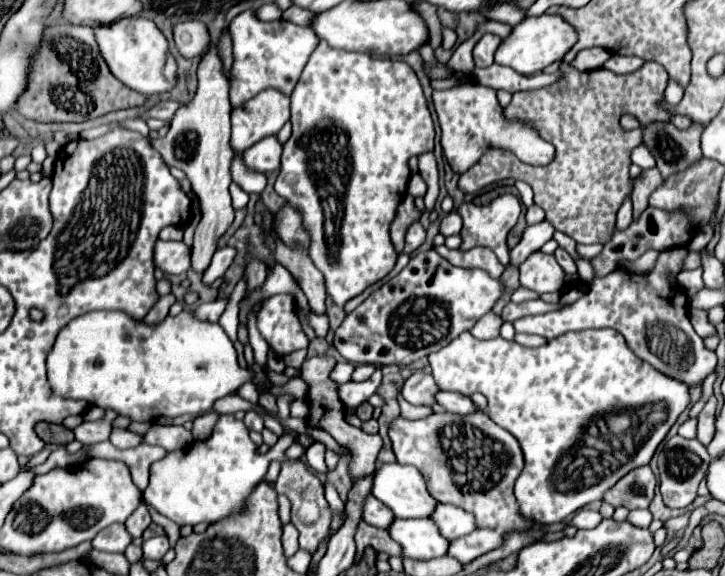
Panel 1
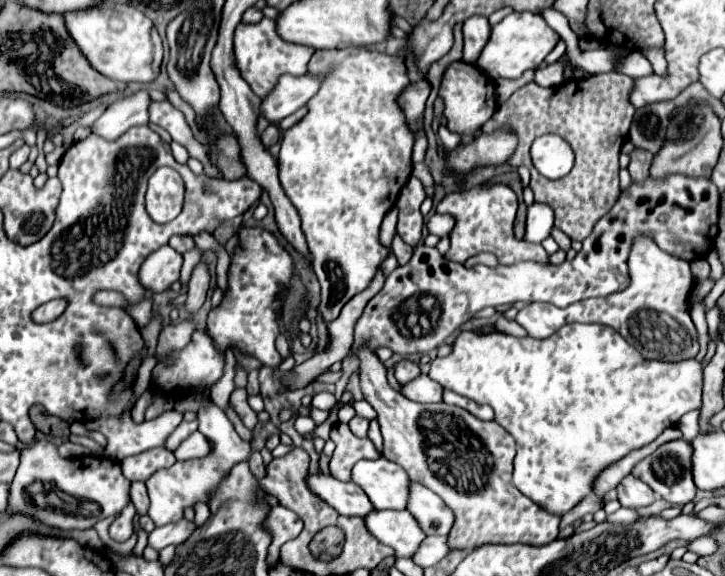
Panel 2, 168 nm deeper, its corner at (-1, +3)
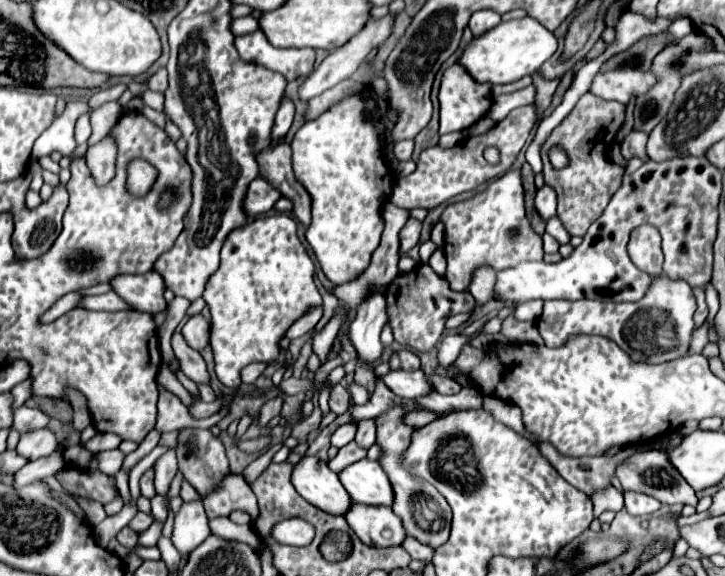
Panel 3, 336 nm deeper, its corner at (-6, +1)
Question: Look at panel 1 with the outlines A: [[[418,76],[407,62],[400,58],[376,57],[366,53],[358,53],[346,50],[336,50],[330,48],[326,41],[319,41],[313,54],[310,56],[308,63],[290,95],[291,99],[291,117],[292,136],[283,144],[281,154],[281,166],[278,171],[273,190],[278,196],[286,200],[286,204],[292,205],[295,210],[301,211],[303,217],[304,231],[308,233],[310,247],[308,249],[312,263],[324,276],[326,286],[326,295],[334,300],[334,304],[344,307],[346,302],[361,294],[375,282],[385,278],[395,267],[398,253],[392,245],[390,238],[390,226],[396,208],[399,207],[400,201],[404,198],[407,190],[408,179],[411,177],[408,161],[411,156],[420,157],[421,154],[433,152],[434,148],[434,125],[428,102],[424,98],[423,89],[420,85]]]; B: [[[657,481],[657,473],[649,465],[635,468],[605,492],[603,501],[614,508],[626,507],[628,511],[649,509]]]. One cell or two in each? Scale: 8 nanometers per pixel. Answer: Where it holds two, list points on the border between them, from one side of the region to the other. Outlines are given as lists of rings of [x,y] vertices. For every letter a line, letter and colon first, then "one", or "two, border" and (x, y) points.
A: one
B: one

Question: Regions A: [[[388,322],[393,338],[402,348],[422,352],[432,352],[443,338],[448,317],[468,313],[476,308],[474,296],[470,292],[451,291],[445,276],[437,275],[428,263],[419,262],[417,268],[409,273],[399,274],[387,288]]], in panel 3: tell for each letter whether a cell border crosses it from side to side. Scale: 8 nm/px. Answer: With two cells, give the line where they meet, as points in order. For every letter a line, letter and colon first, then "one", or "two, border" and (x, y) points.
A: one

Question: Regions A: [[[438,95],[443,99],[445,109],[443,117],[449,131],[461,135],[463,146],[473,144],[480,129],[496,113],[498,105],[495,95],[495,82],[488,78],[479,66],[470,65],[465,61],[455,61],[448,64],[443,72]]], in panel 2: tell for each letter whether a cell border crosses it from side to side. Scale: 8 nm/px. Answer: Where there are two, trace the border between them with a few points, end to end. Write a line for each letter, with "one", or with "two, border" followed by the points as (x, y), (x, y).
A: one

